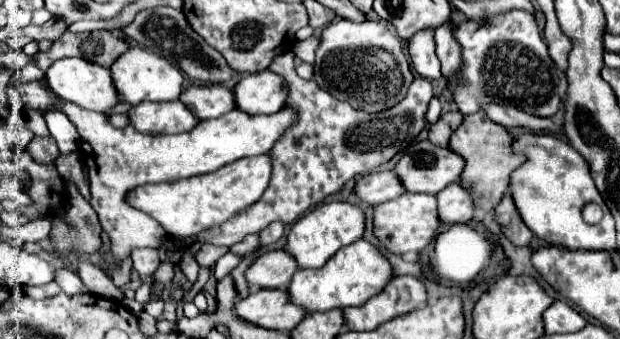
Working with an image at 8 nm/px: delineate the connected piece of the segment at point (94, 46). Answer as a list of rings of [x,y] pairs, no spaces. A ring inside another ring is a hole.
[[[90,31],[90,33],[64,33],[52,43],[52,49],[38,53],[36,65],[46,71],[54,61],[64,57],[82,57],[86,61],[104,65],[106,69],[128,51],[128,43],[114,37],[110,31]]]

